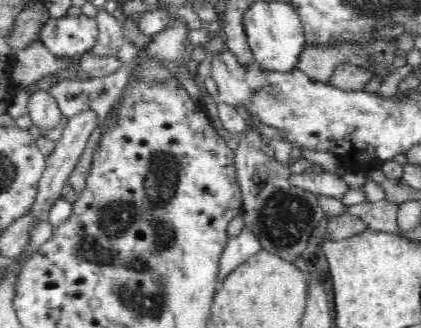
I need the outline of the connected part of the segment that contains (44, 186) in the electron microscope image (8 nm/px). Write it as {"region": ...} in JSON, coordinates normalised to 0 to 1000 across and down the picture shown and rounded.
{"region":[[[209,332],[197,335],[192,345],[176,351],[164,360],[157,390],[150,393],[147,421],[133,433],[133,451],[121,479],[109,488],[112,512],[105,521],[105,534],[93,558],[93,576],[88,598],[74,640],[78,655],[93,668],[88,683],[76,695],[76,716],[71,716],[71,741],[62,753],[52,780],[74,780],[81,774],[105,741],[119,735],[126,723],[128,698],[124,698],[124,683],[114,677],[114,655],[126,619],[143,607],[147,595],[147,579],[152,564],[169,540],[171,524],[181,515],[190,479],[200,466],[204,442],[209,442],[209,427],[221,409],[223,396],[233,384],[233,348],[228,341]]]}

